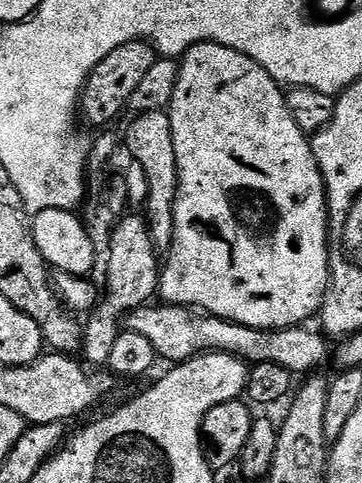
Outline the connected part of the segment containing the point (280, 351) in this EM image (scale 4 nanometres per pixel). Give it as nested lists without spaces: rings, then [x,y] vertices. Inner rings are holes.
[[[147,305],[140,307],[127,315],[124,327],[127,331],[140,333],[147,341],[152,341],[152,349],[159,360],[167,359],[167,364],[177,365],[188,363],[197,355],[235,355],[247,365],[262,362],[272,362],[274,365],[283,366],[294,377],[306,377],[317,367],[326,363],[325,334],[317,330],[309,331],[309,326],[288,327],[285,331],[261,331],[248,325],[233,323],[227,319],[217,319],[215,315],[199,313],[189,307],[177,305],[161,305],[154,307]],[[318,334],[318,335],[317,335]],[[310,371],[310,372],[309,372]]]

